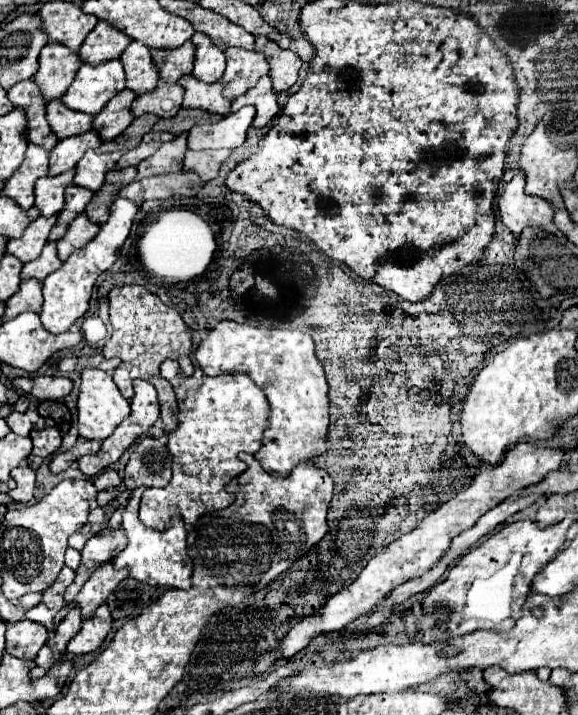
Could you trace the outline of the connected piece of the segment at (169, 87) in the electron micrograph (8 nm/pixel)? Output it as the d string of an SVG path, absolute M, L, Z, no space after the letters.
M159 82L153 92L135 98L131 112L133 116L141 116L149 112L159 118L173 118L179 112L181 102L183 102L183 88L179 84Z

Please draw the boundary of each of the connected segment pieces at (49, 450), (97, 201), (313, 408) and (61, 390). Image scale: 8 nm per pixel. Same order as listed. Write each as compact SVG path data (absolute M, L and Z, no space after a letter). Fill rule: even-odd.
M43 428L43 430L33 430L31 432L31 440L33 440L33 452L29 454L27 462L29 468L37 470L41 466L41 462L57 452L57 448L61 446L61 432L57 428Z
M105 184L101 188L101 192L97 192L91 202L85 208L85 214L89 216L89 220L93 220L95 224L103 224L109 218L109 204L115 200L115 188L111 184Z
M231 320L219 322L213 330L209 330L207 338L199 344L195 358L203 368L205 376L219 374L249 374L251 380L265 392L271 404L269 428L265 430L261 450L255 454L255 460L263 466L265 472L273 476L289 476L291 470L307 460L313 460L325 454L327 448L327 430L329 430L329 386L325 380L325 372L321 362L315 356L313 338L301 330L261 330L249 324L237 324Z
M23 376L15 378L13 386L25 394L35 396L37 400L61 400L71 392L73 382L69 378L55 376Z

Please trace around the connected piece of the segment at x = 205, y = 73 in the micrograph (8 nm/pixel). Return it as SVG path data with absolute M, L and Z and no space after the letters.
M193 34L191 42L195 44L195 68L193 68L193 76L201 82L213 84L219 82L225 70L225 56L223 52L207 38L207 36L199 36Z

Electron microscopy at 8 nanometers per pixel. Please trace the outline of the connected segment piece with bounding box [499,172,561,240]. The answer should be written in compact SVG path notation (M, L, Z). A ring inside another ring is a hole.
M517 172L517 176L505 184L499 196L499 216L501 222L511 230L515 240L527 226L537 226L549 234L561 236L561 232L553 224L553 208L547 200L525 194L525 176Z

